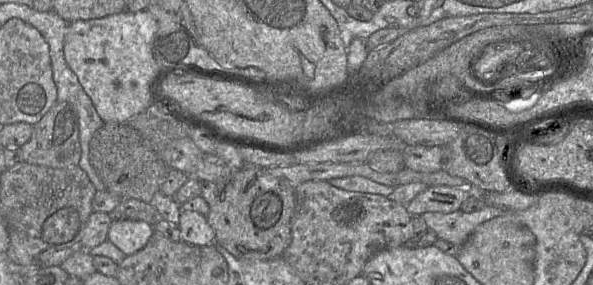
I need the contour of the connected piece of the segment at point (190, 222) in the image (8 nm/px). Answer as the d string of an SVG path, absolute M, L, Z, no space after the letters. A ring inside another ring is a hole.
M182 211L178 229L180 241L194 245L209 245L215 242L215 232L206 216L196 211Z

